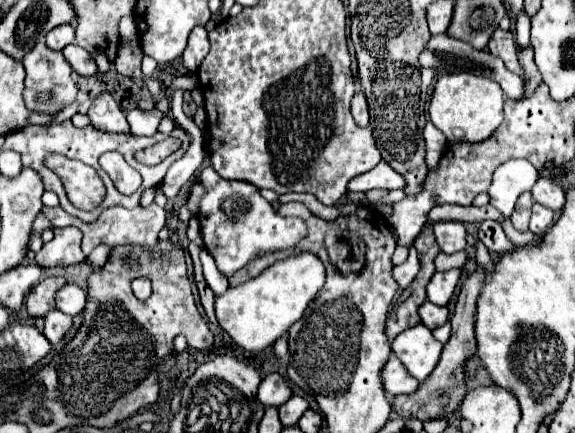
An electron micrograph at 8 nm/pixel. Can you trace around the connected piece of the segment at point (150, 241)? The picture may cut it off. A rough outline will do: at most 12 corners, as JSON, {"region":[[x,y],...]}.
{"region":[[158,204],[112,206],[84,224],[62,206],[42,206],[52,226],[76,226],[86,256],[102,242],[112,248],[154,248],[166,212]]}

